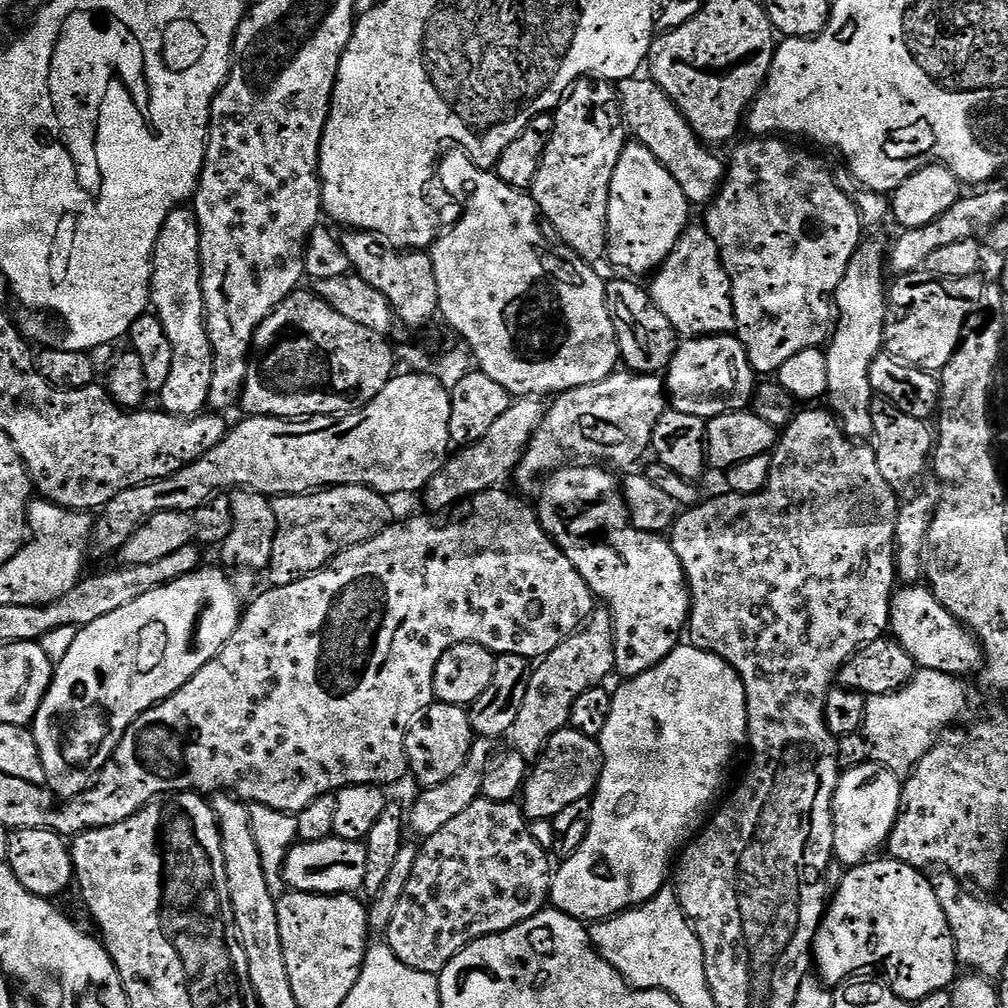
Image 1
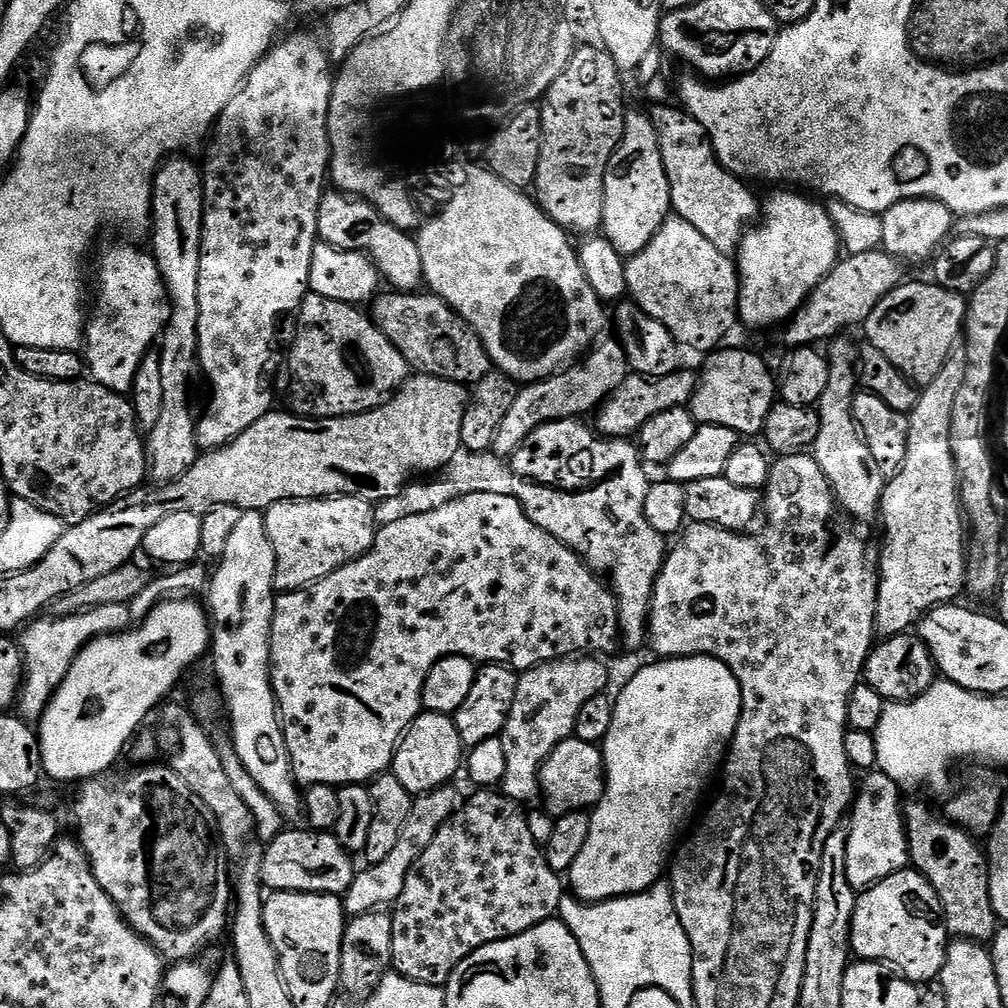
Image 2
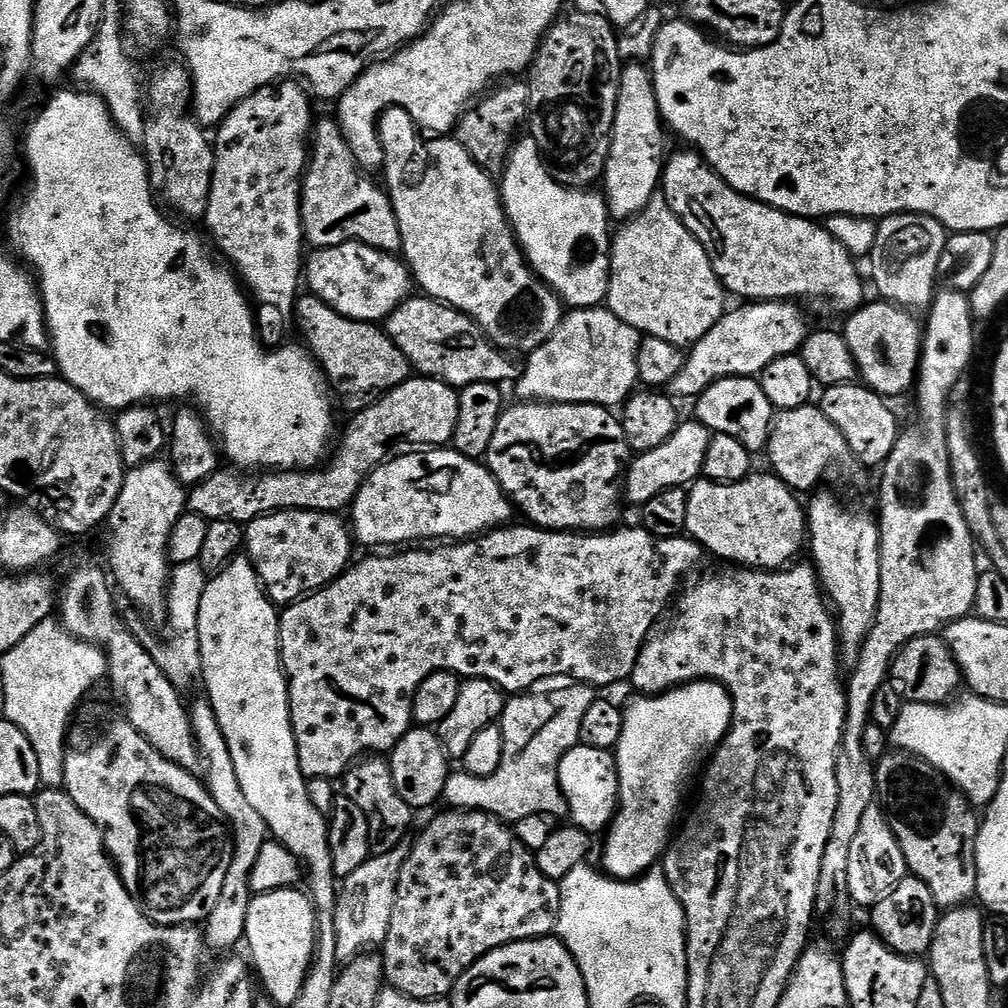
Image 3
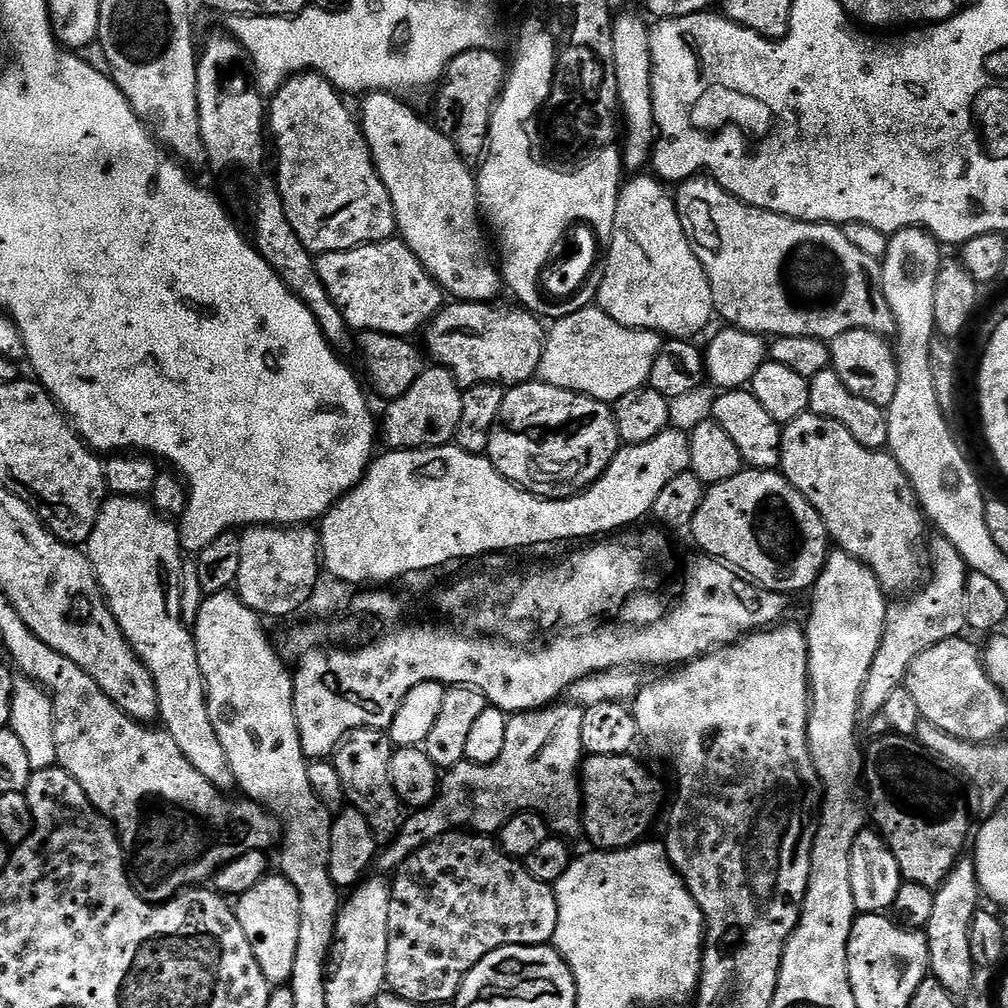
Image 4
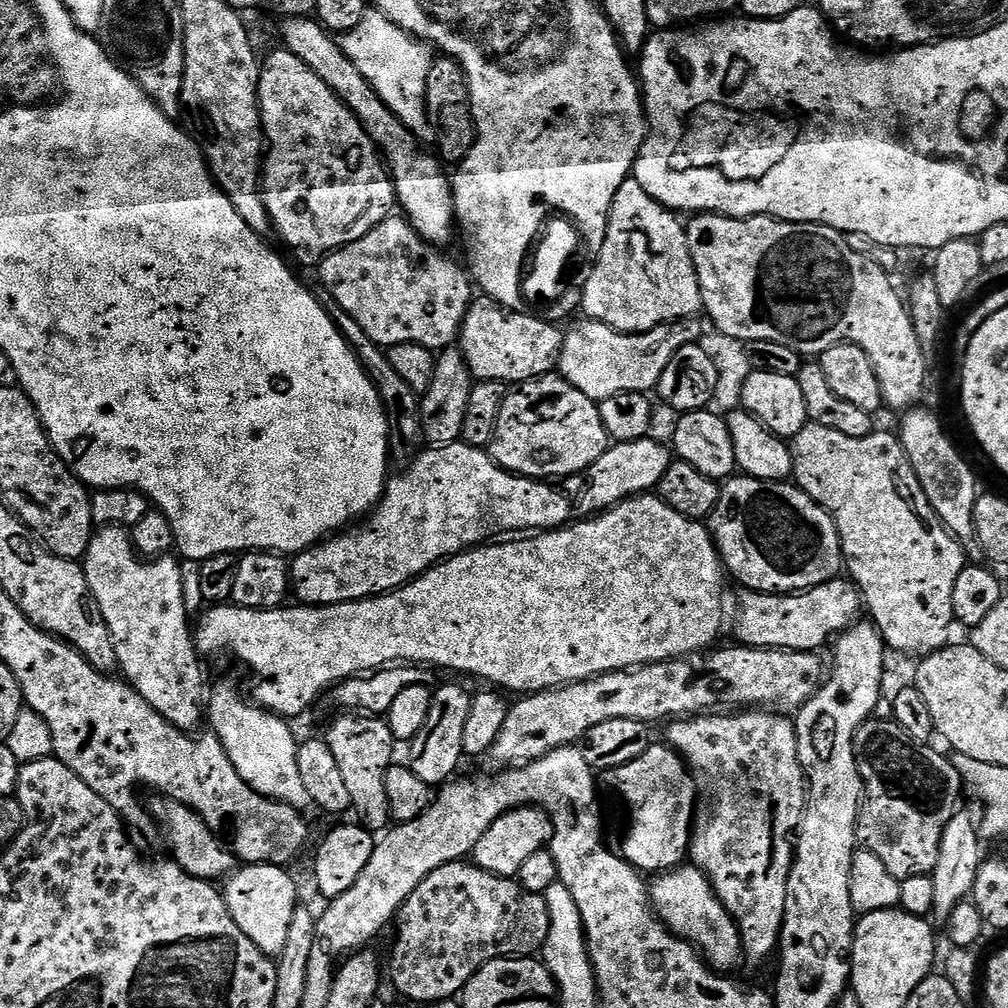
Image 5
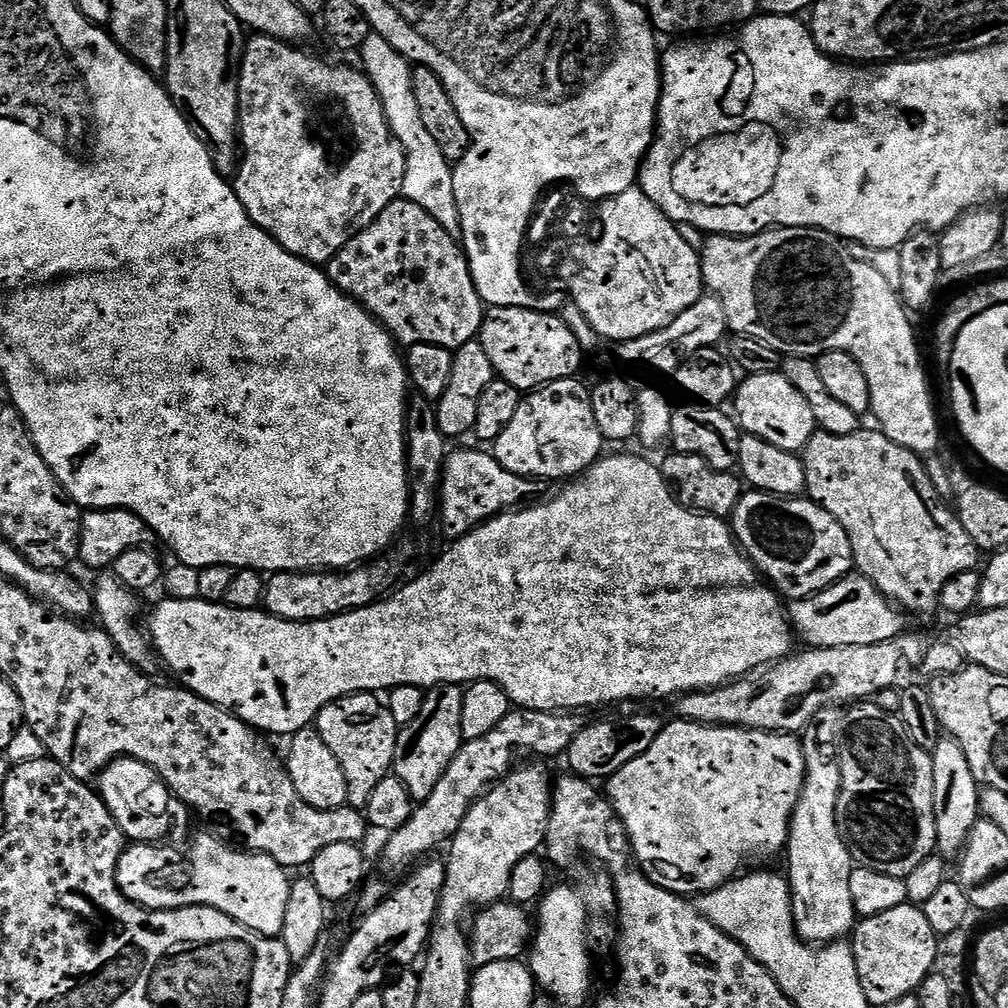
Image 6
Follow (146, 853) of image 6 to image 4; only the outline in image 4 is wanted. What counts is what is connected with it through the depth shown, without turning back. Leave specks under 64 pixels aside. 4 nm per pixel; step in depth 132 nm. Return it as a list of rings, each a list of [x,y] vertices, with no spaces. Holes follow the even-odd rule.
[[[269,874],[258,882],[258,886],[238,897],[234,911],[246,934],[246,942],[250,942],[250,950],[254,950],[254,958],[258,958],[258,966],[262,966],[262,974],[269,985],[287,985],[294,974],[294,953],[298,951],[298,890],[290,886],[285,876]]]

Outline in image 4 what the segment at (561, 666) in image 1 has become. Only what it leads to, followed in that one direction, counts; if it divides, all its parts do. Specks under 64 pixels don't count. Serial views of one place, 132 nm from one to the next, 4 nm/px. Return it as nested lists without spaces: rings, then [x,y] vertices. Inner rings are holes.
[[[557,702],[536,712],[517,712],[509,715],[506,726],[506,746],[493,764],[483,769],[484,776],[460,776],[459,767],[449,768],[440,782],[440,795],[433,804],[413,811],[400,826],[396,839],[379,853],[378,864],[399,869],[423,844],[439,840],[445,834],[467,830],[473,834],[496,834],[510,818],[520,812],[537,812],[548,821],[549,829],[557,837],[569,838],[581,831],[584,798],[582,795],[582,761],[586,753],[582,746],[582,718],[584,709],[571,702]]]

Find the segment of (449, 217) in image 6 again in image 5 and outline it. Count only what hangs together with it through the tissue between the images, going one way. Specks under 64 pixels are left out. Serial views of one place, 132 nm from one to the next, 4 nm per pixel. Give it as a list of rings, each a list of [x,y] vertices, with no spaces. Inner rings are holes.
[[[375,10],[365,11],[362,22],[354,30],[343,33],[338,40],[340,49],[354,62],[354,66],[374,86],[378,98],[400,121],[420,138],[429,131],[426,110],[426,78],[430,78],[430,66],[434,52],[423,40],[417,40],[402,30],[390,18]]]

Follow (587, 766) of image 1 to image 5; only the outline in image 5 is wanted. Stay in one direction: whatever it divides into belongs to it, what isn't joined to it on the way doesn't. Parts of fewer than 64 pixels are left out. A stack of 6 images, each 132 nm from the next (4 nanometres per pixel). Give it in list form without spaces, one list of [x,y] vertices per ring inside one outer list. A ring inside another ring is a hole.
[[[649,743],[638,758],[602,776],[603,787],[605,784],[620,799],[620,808],[624,811],[622,855],[633,868],[644,874],[670,872],[689,859],[698,803],[698,785],[691,771],[671,747],[661,744]]]

